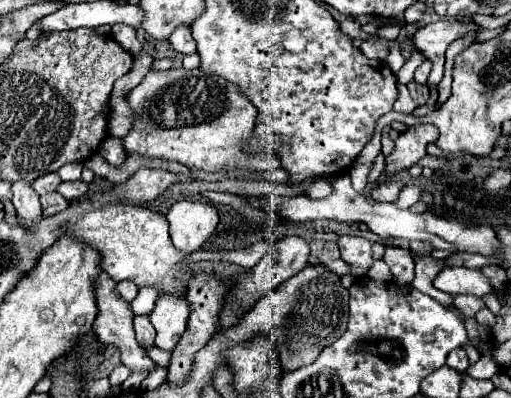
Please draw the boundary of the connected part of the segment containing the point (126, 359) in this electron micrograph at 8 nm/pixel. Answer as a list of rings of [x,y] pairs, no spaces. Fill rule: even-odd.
[[[100,272],[100,274],[96,276],[96,280],[94,280],[94,292],[96,292],[96,306],[98,306],[98,316],[96,316],[96,320],[94,320],[94,332],[98,334],[100,342],[102,342],[102,344],[114,344],[114,346],[118,346],[118,350],[122,352],[122,362],[124,362],[132,372],[154,368],[156,364],[146,356],[146,352],[138,346],[138,342],[136,342],[136,338],[134,338],[134,328],[132,328],[132,318],[134,318],[134,314],[132,314],[132,310],[130,310],[130,302],[122,300],[122,298],[116,294],[116,282],[114,282],[108,274]]]

